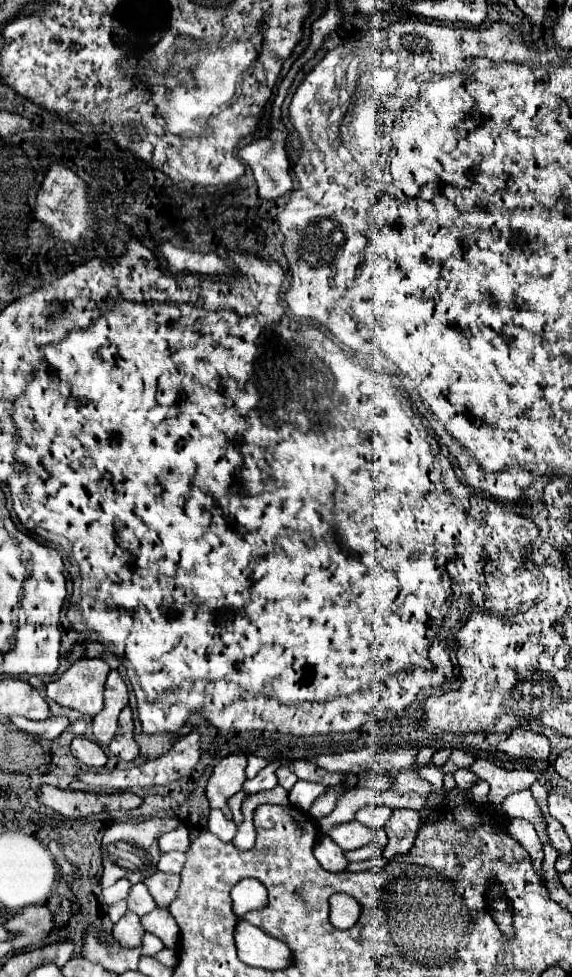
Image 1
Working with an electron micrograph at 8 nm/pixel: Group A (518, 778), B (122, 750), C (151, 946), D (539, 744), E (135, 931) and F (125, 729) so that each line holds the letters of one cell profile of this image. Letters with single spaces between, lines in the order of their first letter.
A
B F
C
D
E

